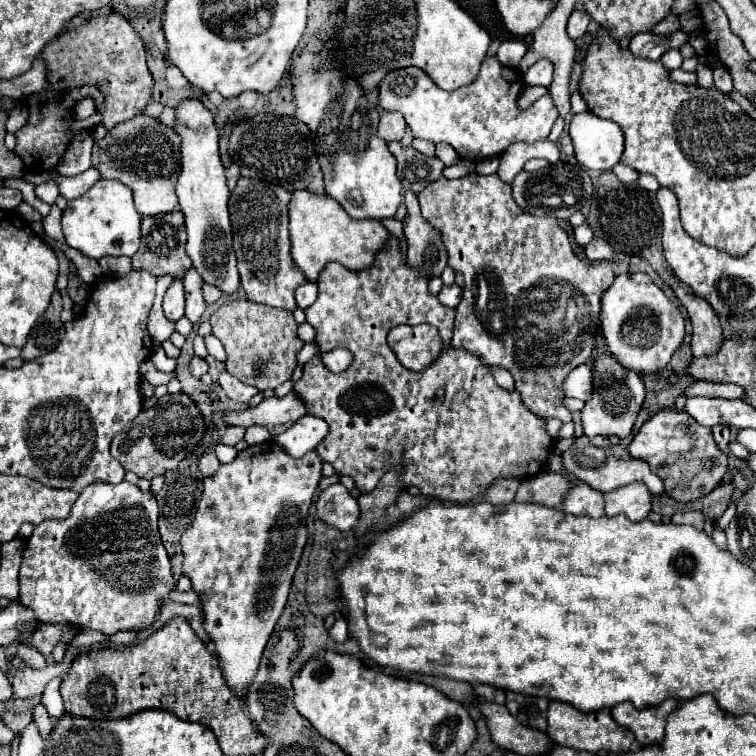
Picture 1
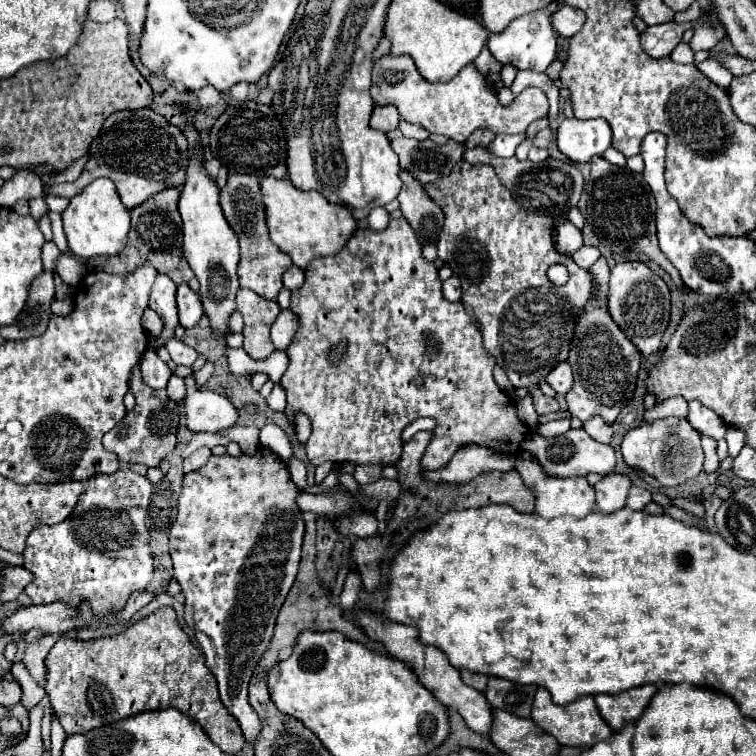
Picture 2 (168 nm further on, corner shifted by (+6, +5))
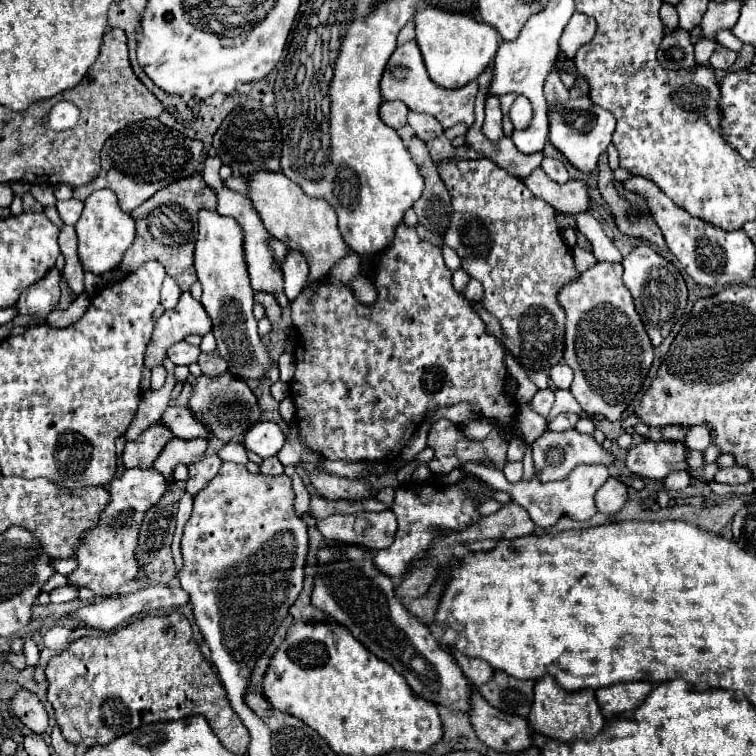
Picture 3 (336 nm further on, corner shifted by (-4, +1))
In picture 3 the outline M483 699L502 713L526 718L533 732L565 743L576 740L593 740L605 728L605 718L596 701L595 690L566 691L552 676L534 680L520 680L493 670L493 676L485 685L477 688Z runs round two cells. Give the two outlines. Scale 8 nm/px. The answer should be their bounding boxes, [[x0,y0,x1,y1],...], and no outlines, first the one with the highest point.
[[477,670,534,718],[526,675,605,743]]

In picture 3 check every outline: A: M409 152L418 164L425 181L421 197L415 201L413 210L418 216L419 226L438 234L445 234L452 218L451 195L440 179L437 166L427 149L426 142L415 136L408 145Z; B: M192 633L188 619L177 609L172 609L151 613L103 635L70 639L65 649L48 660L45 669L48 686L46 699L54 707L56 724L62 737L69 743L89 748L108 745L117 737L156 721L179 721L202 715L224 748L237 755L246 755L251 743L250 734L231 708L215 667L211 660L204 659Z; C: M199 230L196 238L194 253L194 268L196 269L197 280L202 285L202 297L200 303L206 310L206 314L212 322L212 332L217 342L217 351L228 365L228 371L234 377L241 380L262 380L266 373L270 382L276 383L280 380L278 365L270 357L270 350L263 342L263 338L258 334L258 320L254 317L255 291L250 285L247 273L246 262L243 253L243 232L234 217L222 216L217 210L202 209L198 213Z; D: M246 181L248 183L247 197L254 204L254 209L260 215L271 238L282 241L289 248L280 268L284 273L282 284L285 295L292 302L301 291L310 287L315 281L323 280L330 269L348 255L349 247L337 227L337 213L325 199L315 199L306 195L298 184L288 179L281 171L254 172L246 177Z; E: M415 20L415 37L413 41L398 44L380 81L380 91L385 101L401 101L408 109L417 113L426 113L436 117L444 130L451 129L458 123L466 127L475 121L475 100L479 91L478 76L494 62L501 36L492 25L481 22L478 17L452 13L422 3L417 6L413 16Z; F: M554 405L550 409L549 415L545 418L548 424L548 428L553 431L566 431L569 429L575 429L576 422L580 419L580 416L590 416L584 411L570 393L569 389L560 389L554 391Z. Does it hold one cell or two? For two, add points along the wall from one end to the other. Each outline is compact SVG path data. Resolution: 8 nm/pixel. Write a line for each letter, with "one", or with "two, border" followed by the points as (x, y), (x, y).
A: one
B: one
C: one
D: two, border (289, 250), (297, 250), (307, 262), (308, 273), (303, 289)
E: two, border (415, 39), (427, 75), (433, 82), (453, 88), (472, 80), (476, 81)
F: two, border (579, 417), (574, 412), (561, 412), (549, 424)

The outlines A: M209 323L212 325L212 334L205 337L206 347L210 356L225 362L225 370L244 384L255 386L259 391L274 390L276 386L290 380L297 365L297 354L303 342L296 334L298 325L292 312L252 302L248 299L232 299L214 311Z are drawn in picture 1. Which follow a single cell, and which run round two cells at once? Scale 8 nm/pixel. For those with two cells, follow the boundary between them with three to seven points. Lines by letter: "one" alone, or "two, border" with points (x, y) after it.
A: two, border (212, 333), (219, 339), (225, 350), (225, 361)

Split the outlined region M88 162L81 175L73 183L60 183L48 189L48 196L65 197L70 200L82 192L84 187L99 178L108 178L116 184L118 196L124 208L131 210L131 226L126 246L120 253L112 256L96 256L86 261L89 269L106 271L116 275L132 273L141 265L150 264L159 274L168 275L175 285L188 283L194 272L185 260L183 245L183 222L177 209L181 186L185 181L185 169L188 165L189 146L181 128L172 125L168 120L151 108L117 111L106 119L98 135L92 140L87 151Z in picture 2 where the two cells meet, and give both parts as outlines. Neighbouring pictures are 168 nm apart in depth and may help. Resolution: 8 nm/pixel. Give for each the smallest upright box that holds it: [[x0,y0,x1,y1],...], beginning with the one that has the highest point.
[[48,107,190,210],[87,188,194,285]]

